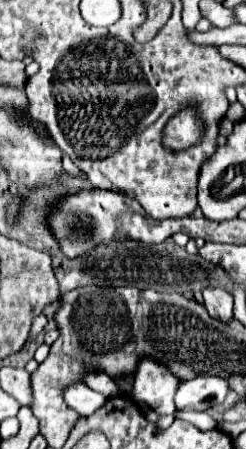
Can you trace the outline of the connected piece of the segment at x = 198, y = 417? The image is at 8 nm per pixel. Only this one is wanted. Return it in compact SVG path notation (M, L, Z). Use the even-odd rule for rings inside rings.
M177 411L175 419L187 421L200 430L210 430L216 427L217 423L205 412L196 411Z

